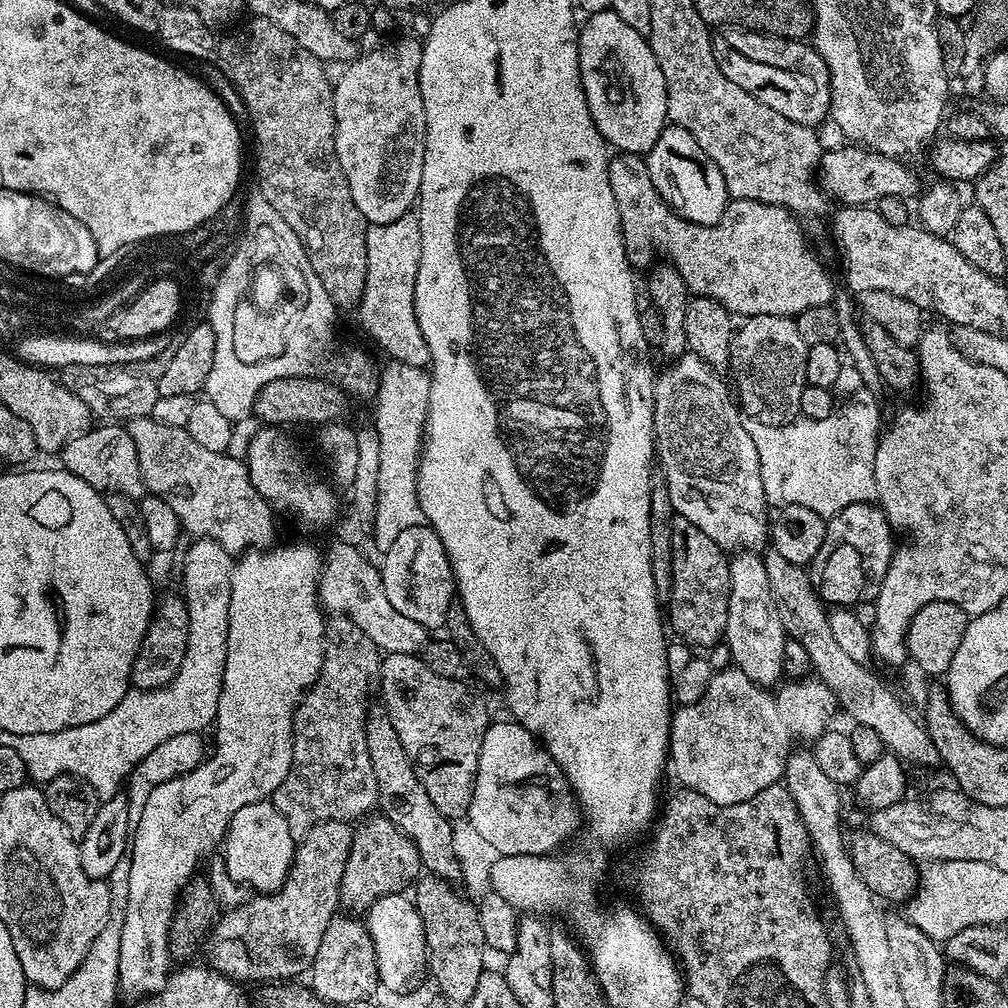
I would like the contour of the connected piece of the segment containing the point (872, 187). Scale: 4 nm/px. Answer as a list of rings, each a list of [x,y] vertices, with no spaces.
[[[863,146],[844,147],[848,148],[825,151],[818,165],[818,183],[833,201],[841,200],[839,203],[844,206],[872,206],[877,200],[887,196],[919,197],[922,183],[920,184],[919,178],[907,168],[909,165],[905,161],[869,152]]]

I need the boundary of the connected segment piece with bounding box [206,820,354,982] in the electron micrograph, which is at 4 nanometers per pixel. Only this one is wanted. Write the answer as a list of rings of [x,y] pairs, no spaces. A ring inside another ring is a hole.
[[[343,820],[322,822],[308,831],[296,845],[296,856],[292,859],[286,882],[279,890],[271,894],[253,895],[252,901],[239,903],[236,908],[225,911],[225,916],[221,915],[213,923],[210,939],[206,944],[207,963],[223,976],[237,982],[288,982],[293,978],[300,978],[296,976],[302,975],[303,972],[305,975],[311,969],[326,928],[330,926],[340,908],[342,874],[346,870],[346,858],[352,849],[353,831],[353,825]]]

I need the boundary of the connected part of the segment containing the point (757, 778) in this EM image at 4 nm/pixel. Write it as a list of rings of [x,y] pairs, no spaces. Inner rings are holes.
[[[738,667],[713,671],[706,694],[698,702],[679,705],[672,714],[672,730],[668,733],[670,772],[672,768],[677,785],[702,794],[702,798],[710,798],[718,806],[734,806],[754,798],[766,786],[781,783],[786,762],[797,747],[796,740],[814,742],[829,731],[832,711],[838,708],[831,690],[820,679],[800,678],[788,683],[792,684],[781,683],[772,691],[746,678]]]

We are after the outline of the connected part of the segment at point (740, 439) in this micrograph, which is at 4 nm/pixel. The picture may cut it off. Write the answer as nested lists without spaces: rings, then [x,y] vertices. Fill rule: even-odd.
[[[685,354],[673,359],[667,366],[669,368],[661,376],[659,373],[652,385],[652,439],[654,441],[654,452],[658,457],[659,471],[663,472],[669,486],[673,513],[686,518],[686,522],[694,522],[694,526],[698,526],[698,530],[702,530],[702,534],[709,536],[719,548],[725,550],[731,550],[731,548],[736,548],[732,550],[763,549],[770,540],[770,508],[765,501],[764,491],[762,490],[762,474],[760,473],[760,463],[758,462],[758,450],[754,450],[754,438],[750,438],[750,434],[746,434],[741,409],[738,407],[729,385],[727,388],[716,377],[719,375],[709,368],[706,362],[702,362],[697,356],[691,354]]]

